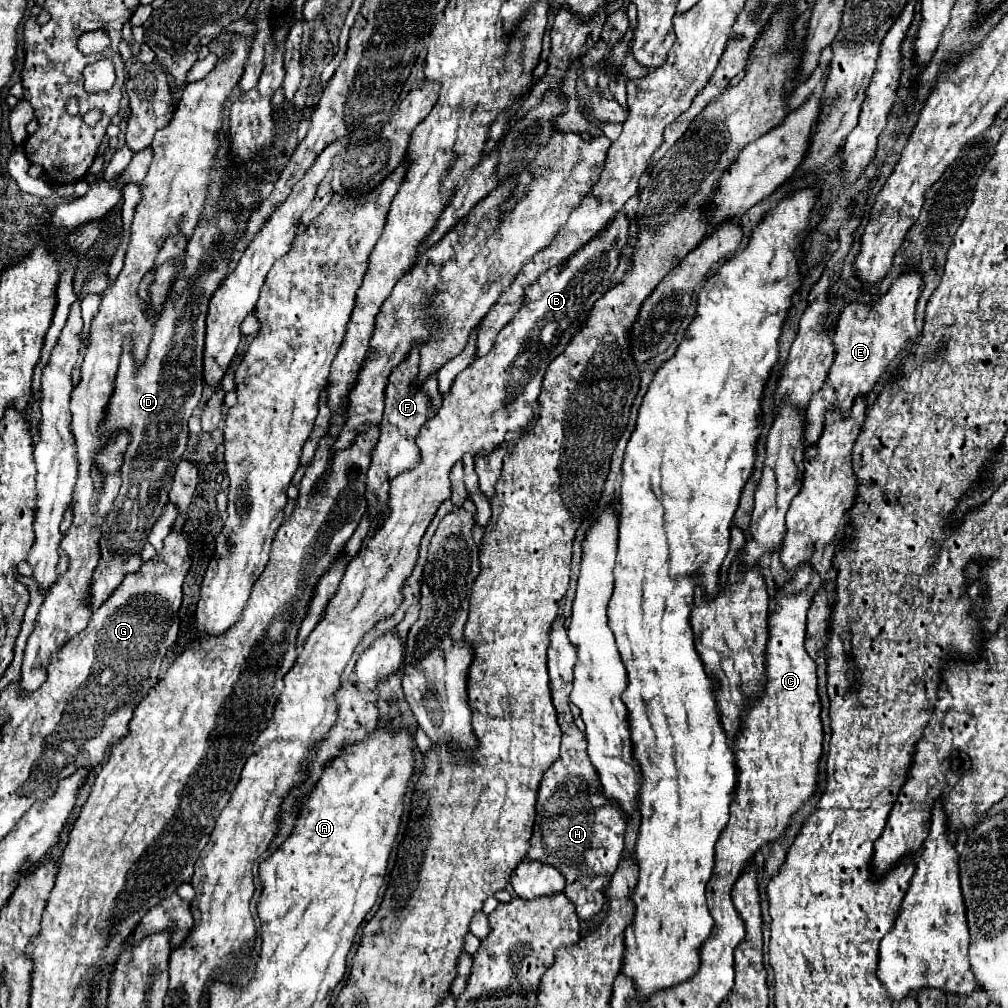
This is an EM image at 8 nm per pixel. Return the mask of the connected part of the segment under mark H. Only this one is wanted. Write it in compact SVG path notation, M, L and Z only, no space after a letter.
M550 648L548 654L548 674L550 674L550 690L552 690L552 702L558 712L558 724L562 730L562 746L560 746L560 756L558 760L546 770L546 774L540 780L538 786L538 796L536 796L536 822L534 822L534 832L530 838L530 850L528 858L530 860L540 860L546 864L554 864L564 878L566 878L566 888L564 894L570 898L570 902L576 906L578 918L580 920L590 920L594 918L602 906L604 906L604 892L602 888L610 882L612 874L616 872L616 866L622 858L624 850L624 828L626 828L626 818L622 816L622 810L614 800L606 800L602 796L602 784L598 780L598 772L594 772L594 766L590 764L588 752L586 752L586 736L576 728L572 712L570 712L570 692L572 692L572 666L576 662L576 656L572 658L570 654L552 654L554 648Z

